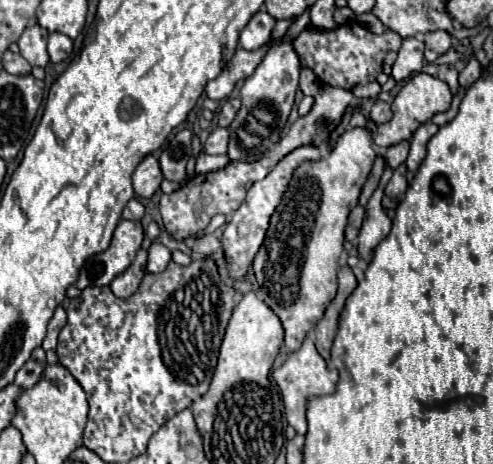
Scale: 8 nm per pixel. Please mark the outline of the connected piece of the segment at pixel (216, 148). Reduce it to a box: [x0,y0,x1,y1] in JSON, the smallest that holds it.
[203,128,229,154]

